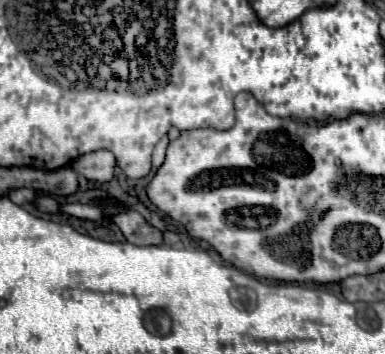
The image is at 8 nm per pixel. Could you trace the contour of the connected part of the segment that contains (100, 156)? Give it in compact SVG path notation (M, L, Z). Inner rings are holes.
M97 150L79 156L71 162L71 168L93 182L109 182L115 170L115 156L109 150Z

